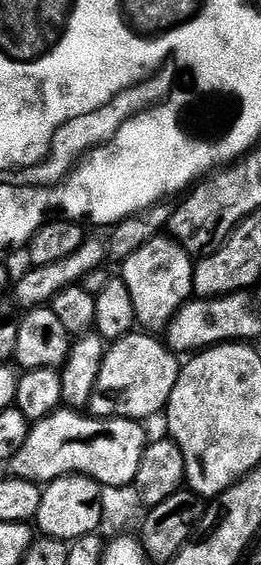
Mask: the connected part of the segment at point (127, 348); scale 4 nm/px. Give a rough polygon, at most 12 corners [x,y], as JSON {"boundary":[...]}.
{"boundary":[[149,332],[106,349],[92,417],[164,411],[178,355]]}

